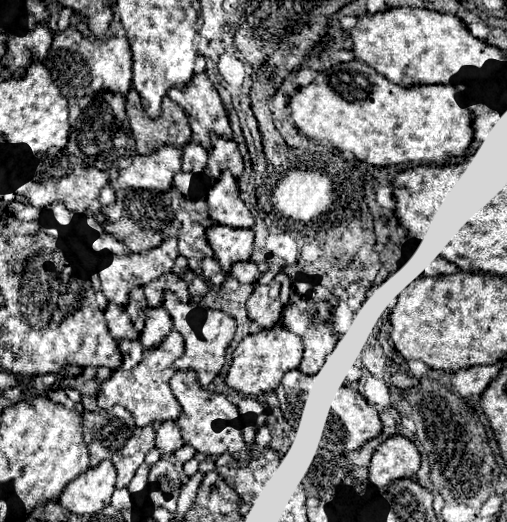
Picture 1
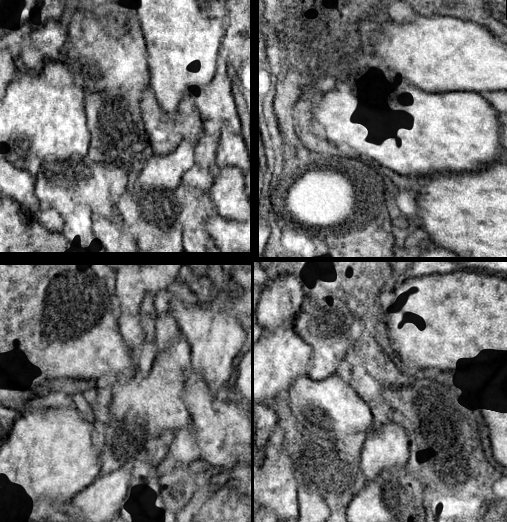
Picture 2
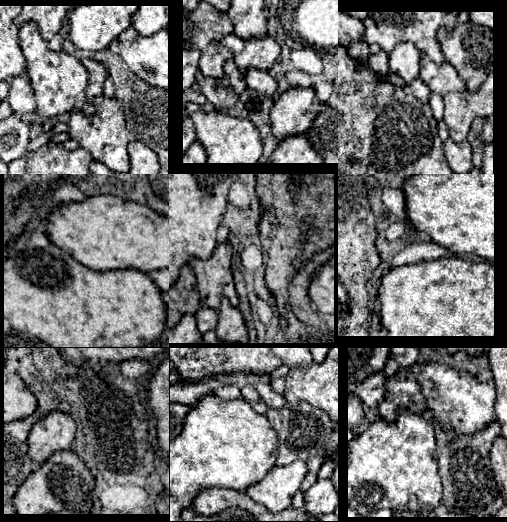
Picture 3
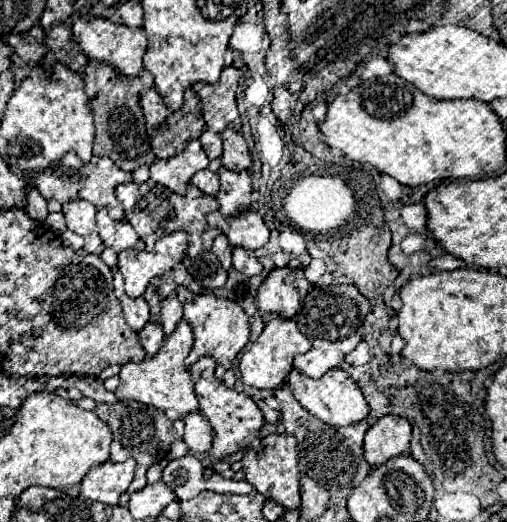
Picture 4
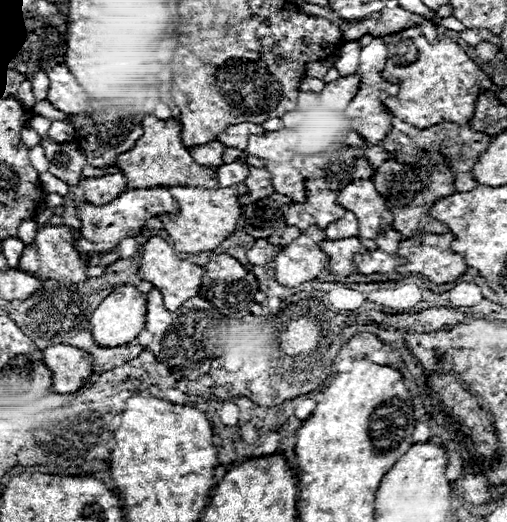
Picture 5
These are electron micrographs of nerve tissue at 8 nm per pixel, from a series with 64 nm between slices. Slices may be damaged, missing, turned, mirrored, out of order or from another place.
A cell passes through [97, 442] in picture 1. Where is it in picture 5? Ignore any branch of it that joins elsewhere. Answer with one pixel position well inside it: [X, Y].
[111, 127]

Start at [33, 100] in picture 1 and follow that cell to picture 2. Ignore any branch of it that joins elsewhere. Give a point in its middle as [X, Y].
[43, 116]

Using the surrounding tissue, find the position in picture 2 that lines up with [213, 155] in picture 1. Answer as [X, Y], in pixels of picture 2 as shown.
[222, 155]

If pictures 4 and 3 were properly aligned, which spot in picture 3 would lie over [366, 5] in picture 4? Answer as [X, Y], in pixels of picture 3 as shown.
[31, 177]

